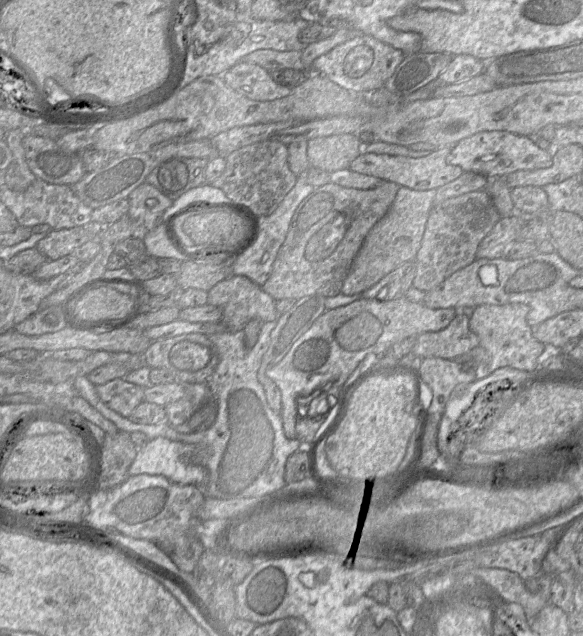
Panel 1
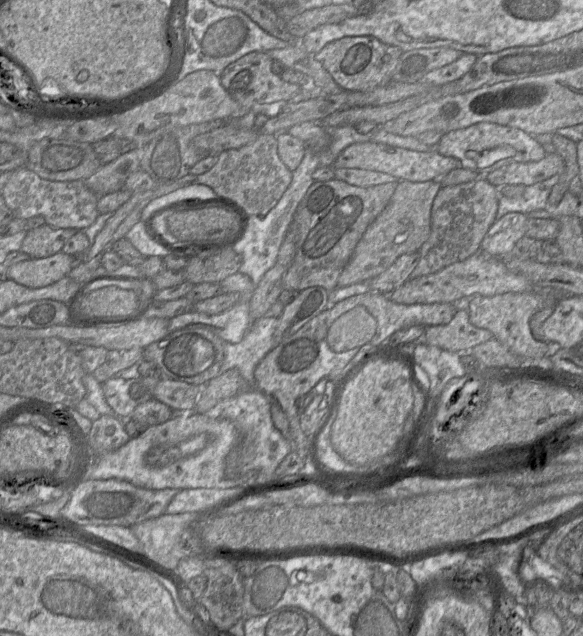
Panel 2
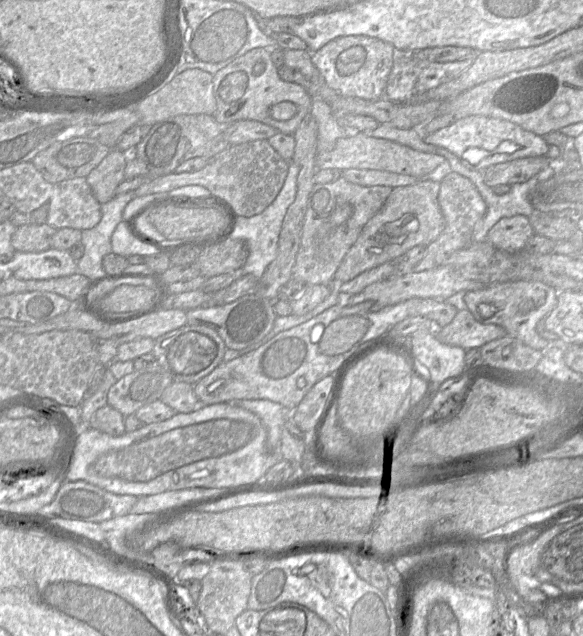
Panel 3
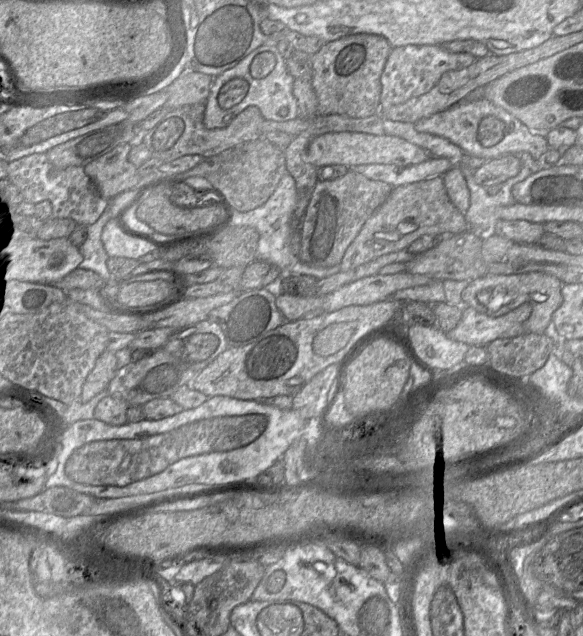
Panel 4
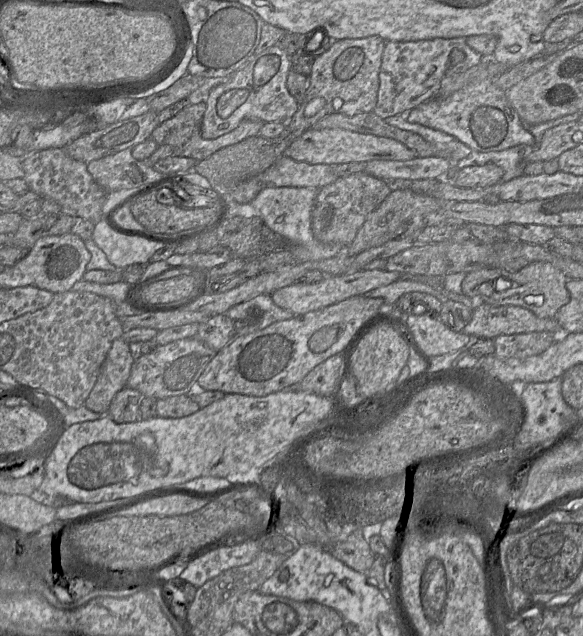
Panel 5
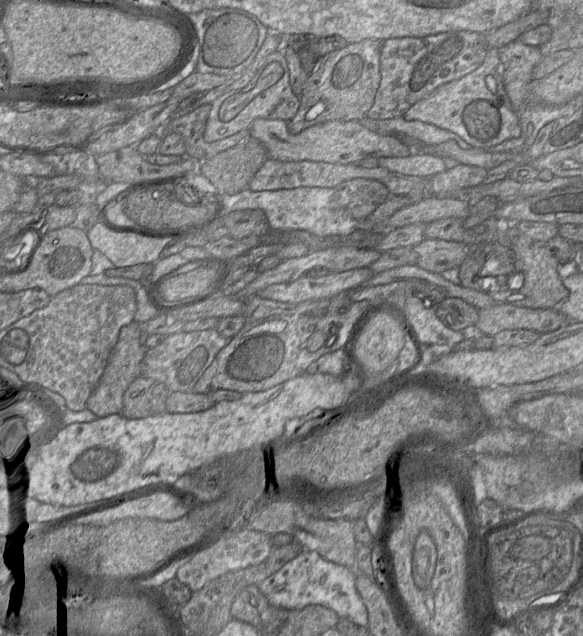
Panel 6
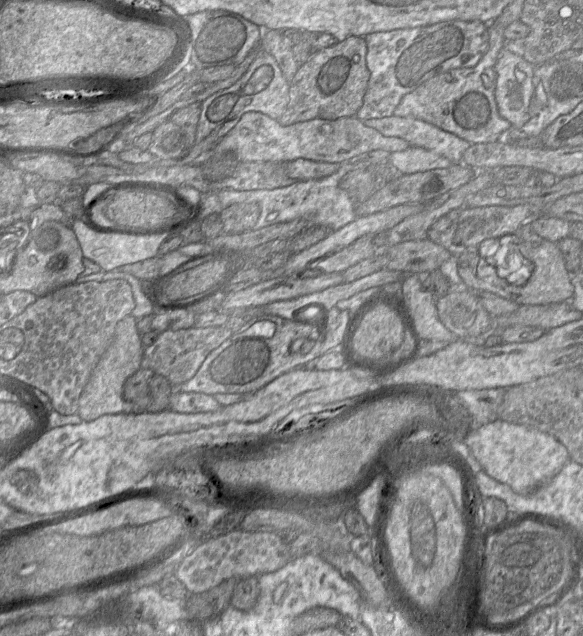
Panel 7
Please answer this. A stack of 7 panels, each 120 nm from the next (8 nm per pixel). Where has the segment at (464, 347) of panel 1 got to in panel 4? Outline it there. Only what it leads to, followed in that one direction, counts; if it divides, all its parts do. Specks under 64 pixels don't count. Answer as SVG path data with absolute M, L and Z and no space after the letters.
M525 302L502 316L490 316L464 303L462 317L457 326L447 332L449 338L470 346L487 346L498 338L511 338L524 334L523 322L532 312L532 304Z

